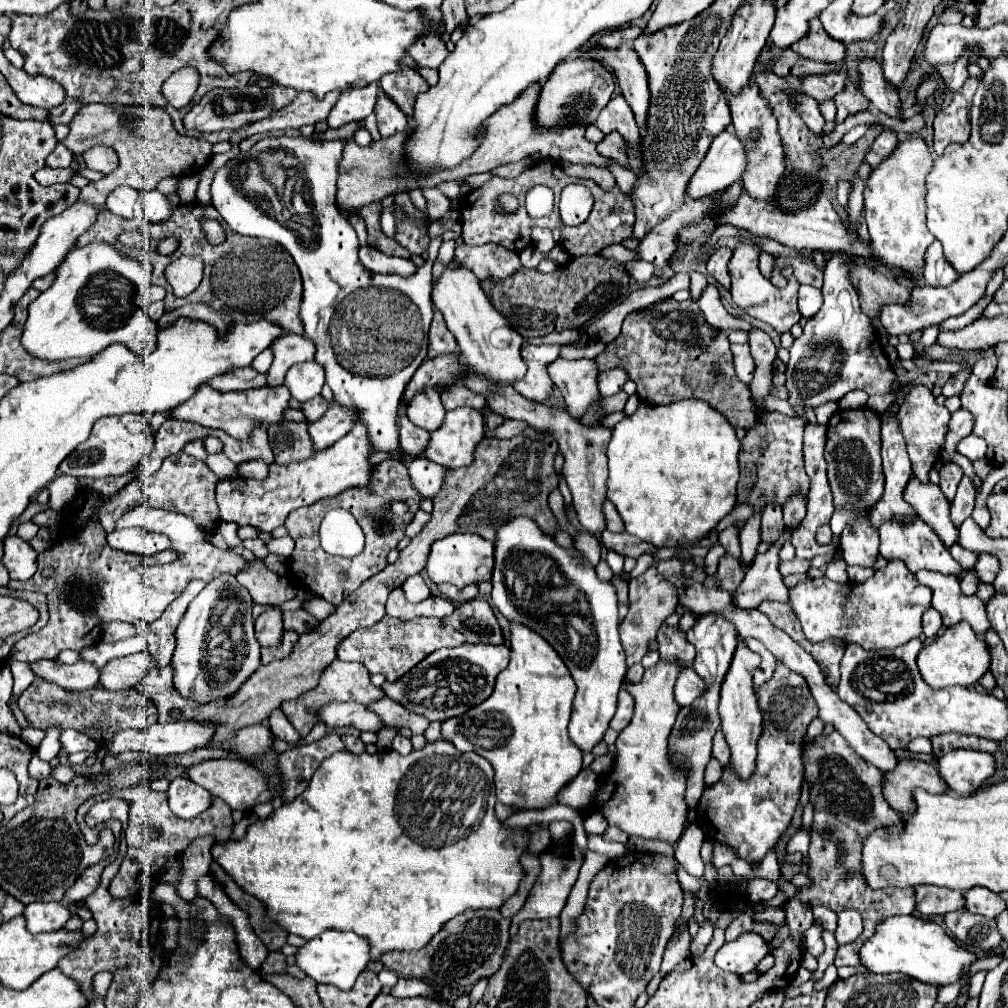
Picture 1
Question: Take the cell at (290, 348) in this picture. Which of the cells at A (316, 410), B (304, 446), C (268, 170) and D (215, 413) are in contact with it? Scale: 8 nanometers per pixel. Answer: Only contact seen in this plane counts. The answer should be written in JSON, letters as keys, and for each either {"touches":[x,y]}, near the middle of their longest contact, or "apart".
{"A":"apart","B":"apart","C":{"touches":[312,343]},"D":{"touches":[274,386]}}

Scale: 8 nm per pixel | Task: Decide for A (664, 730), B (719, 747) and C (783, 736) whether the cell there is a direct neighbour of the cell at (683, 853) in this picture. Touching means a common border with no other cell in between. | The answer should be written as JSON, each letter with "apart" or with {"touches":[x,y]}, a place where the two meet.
{"A":{"touches":[682,833]},"B":"apart","C":{"touches":[702,829]}}

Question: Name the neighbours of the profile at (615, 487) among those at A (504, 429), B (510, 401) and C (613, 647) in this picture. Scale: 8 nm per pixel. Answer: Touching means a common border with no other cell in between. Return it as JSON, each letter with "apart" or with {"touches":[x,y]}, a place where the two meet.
{"A":"apart","B":{"touches":[607,463]},"C":"apart"}

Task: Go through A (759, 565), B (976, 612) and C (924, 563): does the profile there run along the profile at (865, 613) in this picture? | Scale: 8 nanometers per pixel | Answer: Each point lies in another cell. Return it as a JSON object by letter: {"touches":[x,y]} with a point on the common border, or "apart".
{"A":{"touches":[787,595]},"B":{"touches":[925,585]},"C":{"touches":[904,564]}}

